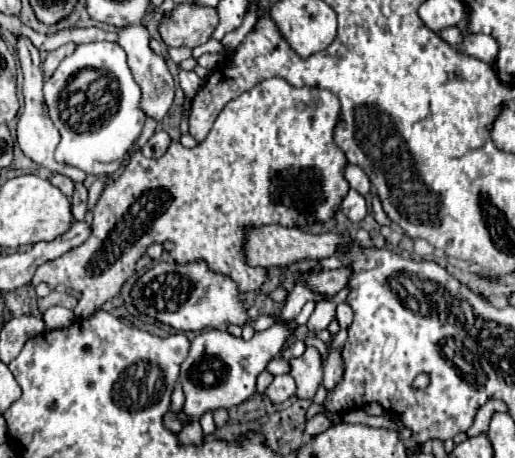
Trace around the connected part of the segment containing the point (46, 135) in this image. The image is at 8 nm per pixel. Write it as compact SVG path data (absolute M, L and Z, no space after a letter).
M20 37L18 39L18 57L20 57L20 65L22 65L22 73L24 73L24 111L18 119L18 145L22 149L22 153L26 157L30 157L34 163L50 169L52 173L60 173L60 175L66 175L68 179L72 179L74 183L80 183L86 179L86 173L82 173L80 169L74 169L74 167L68 167L68 165L58 165L54 161L54 149L60 141L60 133L58 129L54 127L54 123L50 121L48 113L46 113L46 105L44 105L44 97L42 97L42 85L44 85L44 75L42 75L42 69L40 69L40 55L38 55L38 49L26 39L26 37Z

